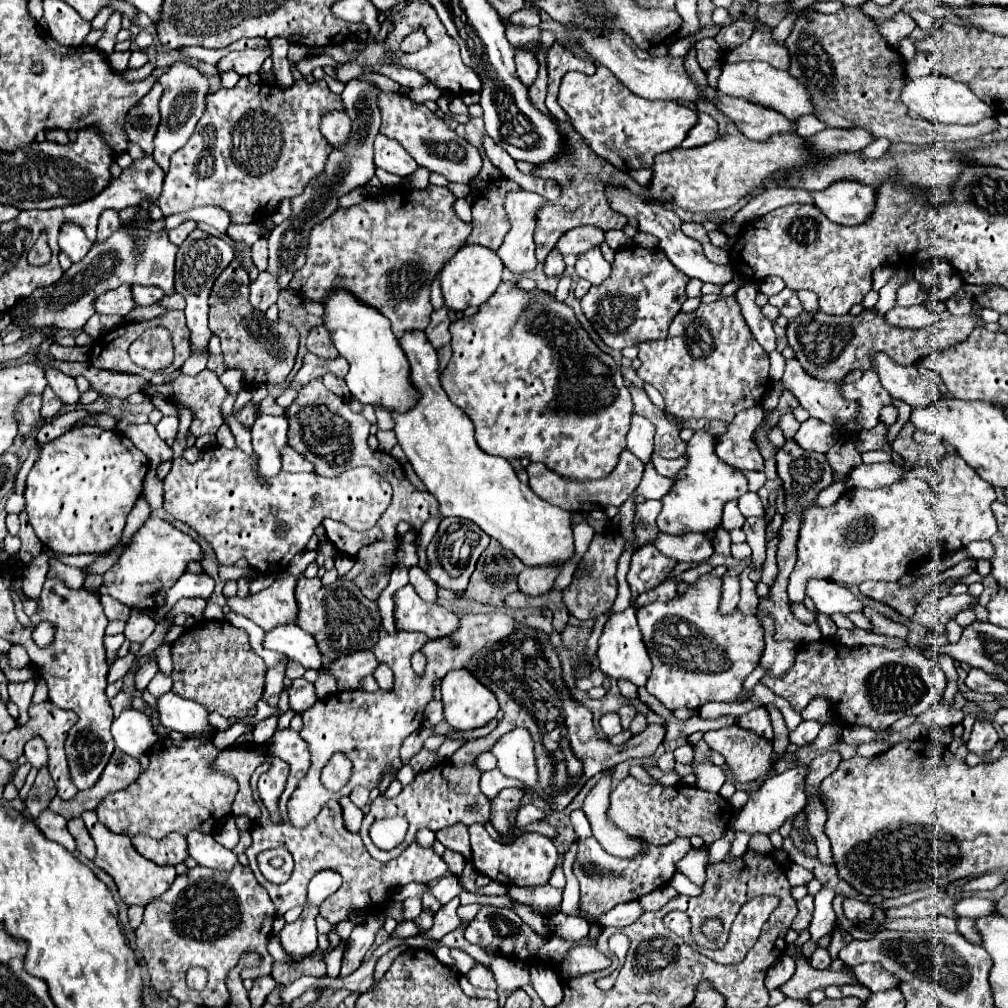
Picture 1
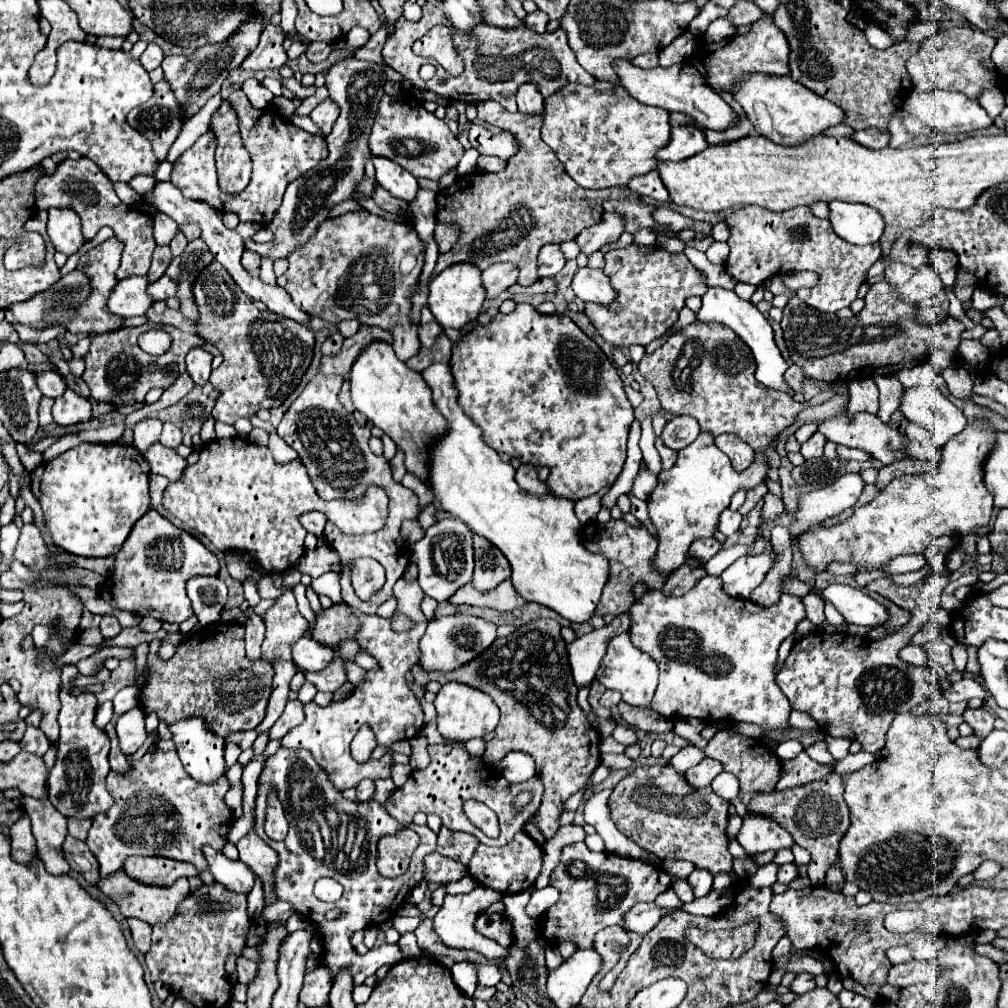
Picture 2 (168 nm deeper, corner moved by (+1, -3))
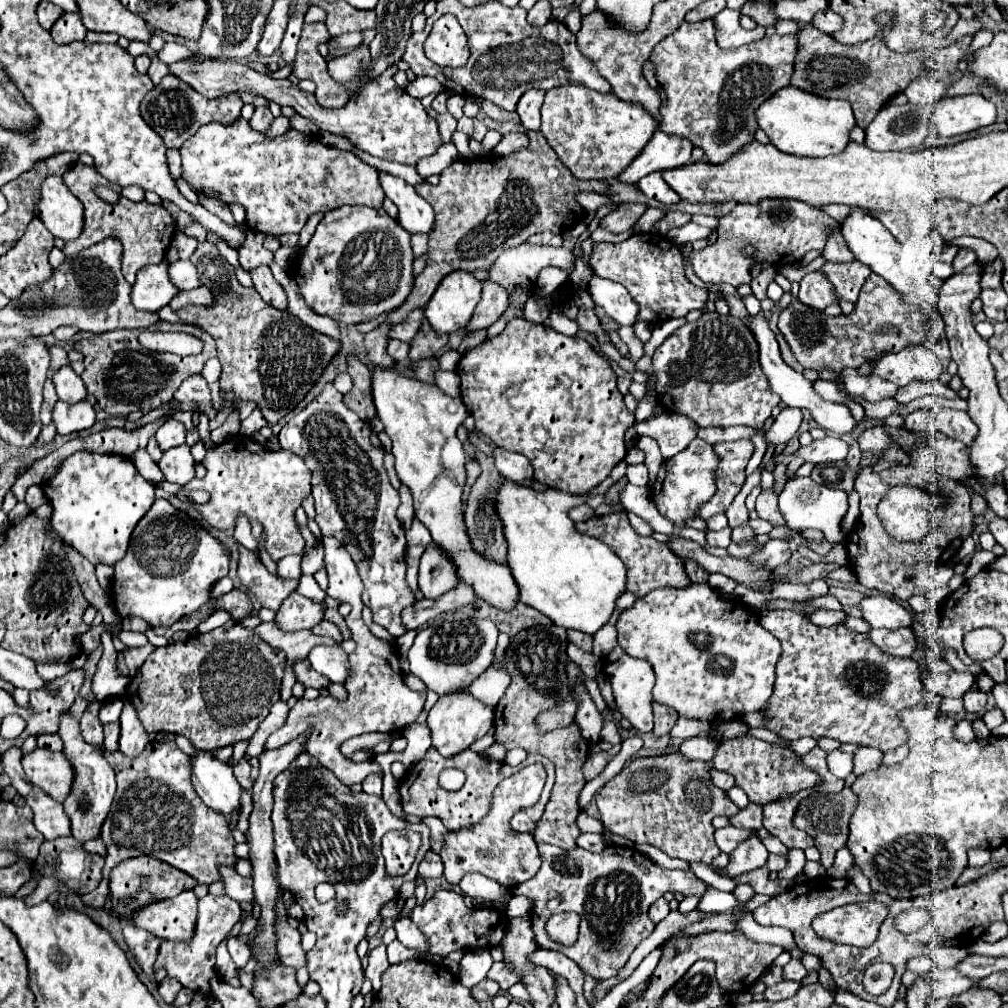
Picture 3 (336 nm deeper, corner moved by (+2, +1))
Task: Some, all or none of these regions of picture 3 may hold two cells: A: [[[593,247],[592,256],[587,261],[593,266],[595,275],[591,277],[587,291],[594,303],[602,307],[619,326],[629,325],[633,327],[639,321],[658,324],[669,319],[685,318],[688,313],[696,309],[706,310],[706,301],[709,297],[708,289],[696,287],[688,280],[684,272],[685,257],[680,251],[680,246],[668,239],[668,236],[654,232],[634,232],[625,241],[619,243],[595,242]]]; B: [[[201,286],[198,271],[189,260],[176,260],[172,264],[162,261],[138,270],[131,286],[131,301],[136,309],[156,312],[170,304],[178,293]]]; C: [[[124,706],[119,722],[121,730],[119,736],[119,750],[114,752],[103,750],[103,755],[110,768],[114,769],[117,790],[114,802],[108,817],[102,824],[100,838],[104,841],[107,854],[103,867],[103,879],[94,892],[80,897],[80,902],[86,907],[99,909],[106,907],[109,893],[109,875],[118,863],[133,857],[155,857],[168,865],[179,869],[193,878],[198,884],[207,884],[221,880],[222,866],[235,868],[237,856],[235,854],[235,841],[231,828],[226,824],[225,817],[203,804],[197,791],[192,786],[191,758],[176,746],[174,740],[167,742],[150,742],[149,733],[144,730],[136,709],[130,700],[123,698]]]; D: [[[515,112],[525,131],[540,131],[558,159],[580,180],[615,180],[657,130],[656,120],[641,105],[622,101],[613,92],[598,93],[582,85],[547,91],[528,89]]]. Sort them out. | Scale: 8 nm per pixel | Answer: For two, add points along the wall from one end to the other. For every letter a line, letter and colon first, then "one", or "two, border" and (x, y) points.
A: two, border (594, 275), (615, 280), (626, 289), (638, 307), (637, 321)
B: two, border (169, 264), (169, 278), (180, 291)
C: two, border (150, 743), (134, 757), (127, 756), (119, 749)
D: two, border (546, 91), (540, 108), (539, 130)

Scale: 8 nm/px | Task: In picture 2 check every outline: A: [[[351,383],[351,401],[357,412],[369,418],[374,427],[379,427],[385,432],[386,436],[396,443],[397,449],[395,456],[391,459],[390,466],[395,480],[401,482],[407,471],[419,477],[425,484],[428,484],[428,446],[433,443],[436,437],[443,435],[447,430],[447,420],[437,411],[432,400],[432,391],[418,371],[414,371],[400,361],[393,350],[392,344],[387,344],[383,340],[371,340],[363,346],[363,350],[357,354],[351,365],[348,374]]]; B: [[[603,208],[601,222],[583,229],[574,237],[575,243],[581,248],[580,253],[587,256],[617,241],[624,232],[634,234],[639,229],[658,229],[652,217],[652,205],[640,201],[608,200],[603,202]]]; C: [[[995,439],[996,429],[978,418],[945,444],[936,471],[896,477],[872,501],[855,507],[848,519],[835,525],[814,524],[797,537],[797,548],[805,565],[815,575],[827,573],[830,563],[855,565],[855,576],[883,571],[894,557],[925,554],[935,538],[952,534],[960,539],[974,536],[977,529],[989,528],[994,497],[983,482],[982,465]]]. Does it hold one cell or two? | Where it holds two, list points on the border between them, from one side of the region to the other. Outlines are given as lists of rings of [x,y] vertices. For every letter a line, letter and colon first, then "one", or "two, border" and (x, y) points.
A: two, border (397, 446), (404, 453), (403, 464), (407, 470)
B: two, border (604, 212), (617, 213), (622, 218), (624, 231)
C: one

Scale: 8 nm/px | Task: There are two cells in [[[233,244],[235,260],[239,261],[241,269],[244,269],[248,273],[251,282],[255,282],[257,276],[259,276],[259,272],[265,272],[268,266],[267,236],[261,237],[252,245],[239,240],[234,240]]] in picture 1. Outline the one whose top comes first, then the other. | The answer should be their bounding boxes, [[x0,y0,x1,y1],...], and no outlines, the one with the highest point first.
[[251,236,268,272],[233,240,259,282]]

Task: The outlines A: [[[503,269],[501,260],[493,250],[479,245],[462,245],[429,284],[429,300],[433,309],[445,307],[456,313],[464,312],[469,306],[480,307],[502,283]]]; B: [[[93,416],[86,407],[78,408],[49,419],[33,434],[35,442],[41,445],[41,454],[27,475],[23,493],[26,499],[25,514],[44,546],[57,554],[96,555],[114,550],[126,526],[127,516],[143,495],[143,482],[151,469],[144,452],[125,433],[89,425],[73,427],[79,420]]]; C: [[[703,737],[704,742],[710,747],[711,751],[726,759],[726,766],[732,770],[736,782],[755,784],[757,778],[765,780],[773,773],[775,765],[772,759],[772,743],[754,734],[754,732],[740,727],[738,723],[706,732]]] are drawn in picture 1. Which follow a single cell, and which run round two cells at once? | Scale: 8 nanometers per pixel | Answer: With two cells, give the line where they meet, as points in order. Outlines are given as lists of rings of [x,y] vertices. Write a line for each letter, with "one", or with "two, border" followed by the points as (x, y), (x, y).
A: two, border (438, 276), (440, 291), (444, 306)
B: two, border (73, 428), (57, 437), (41, 445)
C: one

